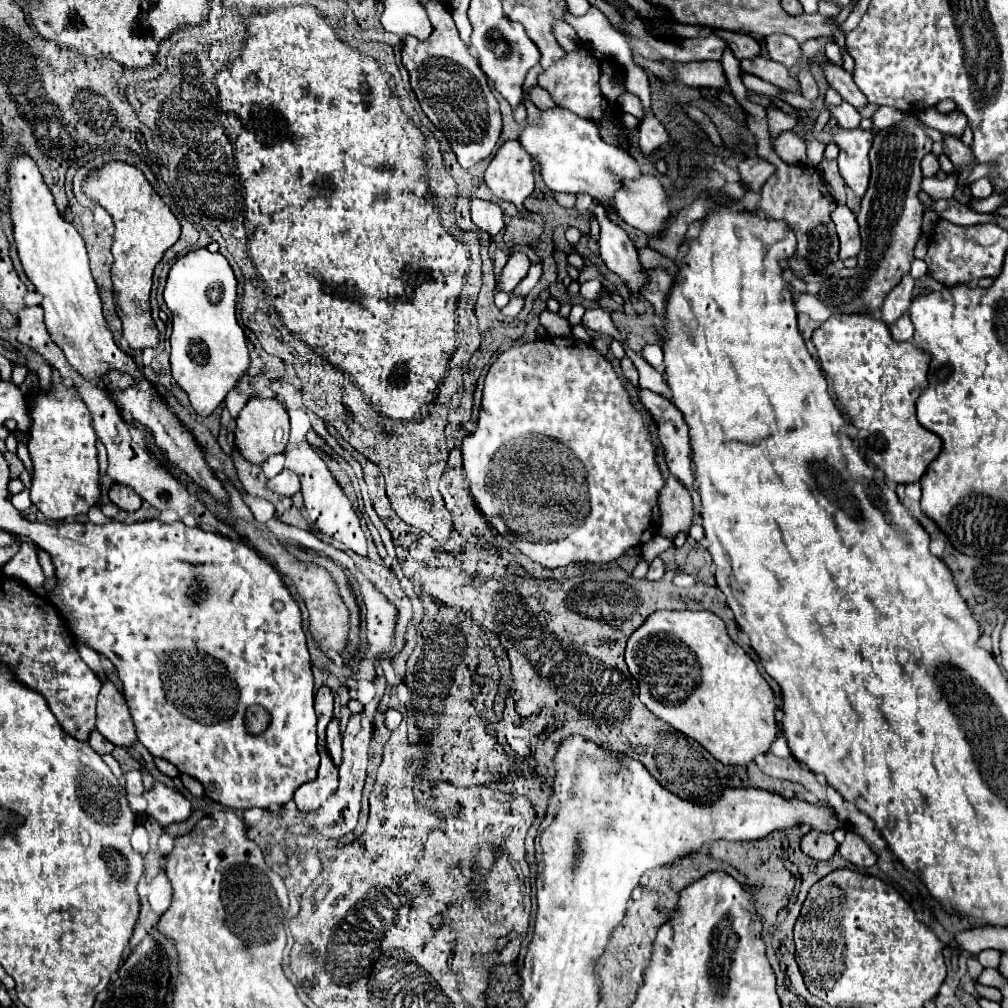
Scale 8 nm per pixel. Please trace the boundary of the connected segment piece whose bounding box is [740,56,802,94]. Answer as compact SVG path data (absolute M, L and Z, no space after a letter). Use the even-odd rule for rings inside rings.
M758 56L754 60L742 60L740 66L742 66L742 70L746 74L754 74L754 76L758 76L758 78L770 82L770 84L776 84L778 88L782 88L786 92L792 92L792 94L802 92L800 82L796 78L792 78L788 68L784 64L780 64L780 62L774 62L770 58Z

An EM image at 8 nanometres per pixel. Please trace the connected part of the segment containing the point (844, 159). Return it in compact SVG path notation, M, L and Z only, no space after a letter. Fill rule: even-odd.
M836 130L834 134L834 142L840 146L838 154L840 176L858 198L862 198L868 190L870 180L868 152L872 146L872 138L874 134L866 130Z

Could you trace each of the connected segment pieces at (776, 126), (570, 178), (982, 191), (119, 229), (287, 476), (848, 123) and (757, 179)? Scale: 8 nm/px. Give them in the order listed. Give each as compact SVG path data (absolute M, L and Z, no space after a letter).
M774 106L767 110L769 133L771 137L771 146L773 148L774 140L780 132L790 130L797 124L799 116L797 113L788 113L781 108Z
M554 106L552 110L540 110L540 122L526 124L518 142L540 166L540 174L552 192L588 192L606 208L612 200L614 190L620 188L620 182L624 178L640 176L638 164L630 154L604 142L598 126L592 120L584 120L562 106Z
M984 176L984 178L976 180L976 182L972 182L970 190L972 190L974 198L986 198L986 196L990 196L994 192L994 180L990 176Z
M110 162L94 170L82 184L84 194L98 202L114 220L114 246L112 246L112 282L116 312L122 320L124 340L132 350L146 350L158 346L158 328L150 314L150 288L152 272L162 260L164 252L180 238L180 222L164 200L154 192L142 170L124 162Z
M282 470L278 476L268 480L268 488L276 494L282 494L282 496L294 496L300 490L300 480L294 472Z
M842 102L838 106L830 106L830 116L836 118L836 122L842 128L858 128L860 126L860 114L856 112L856 108L852 108L848 102Z
M754 156L754 158L746 158L738 164L738 170L742 174L742 182L752 190L758 192L762 188L762 184L776 172L776 166L770 164L768 160Z

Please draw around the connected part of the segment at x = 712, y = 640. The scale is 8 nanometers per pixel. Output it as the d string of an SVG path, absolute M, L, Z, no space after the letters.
M658 610L654 614L650 614L644 624L640 626L640 630L636 630L630 638L628 638L628 644L626 644L626 664L628 664L628 670L632 674L632 678L638 682L638 688L640 688L640 700L642 704L654 712L658 718L662 718L664 722L668 722L670 726L674 726L676 730L680 730L682 734L690 736L692 740L696 740L698 744L702 744L718 762L722 764L748 764L752 762L758 754L766 754L772 740L776 738L776 718L774 718L774 712L776 712L776 702L774 702L774 692L772 688L768 686L768 682L764 680L764 676L760 674L758 666L754 664L754 660L738 646L734 644L728 634L726 634L726 626L724 622L712 614L712 612L706 612L706 610Z

